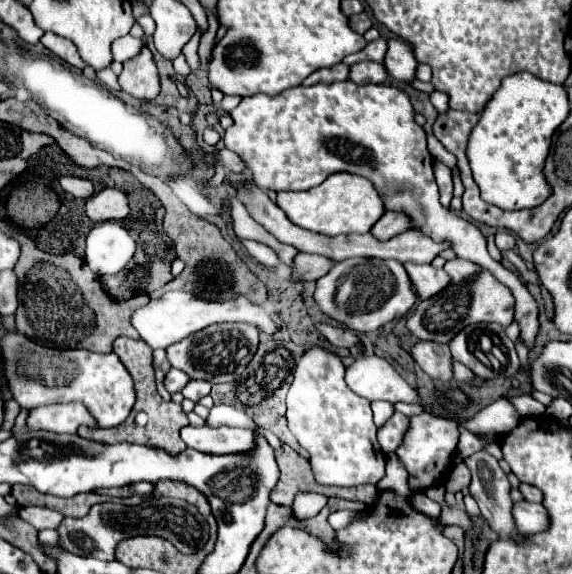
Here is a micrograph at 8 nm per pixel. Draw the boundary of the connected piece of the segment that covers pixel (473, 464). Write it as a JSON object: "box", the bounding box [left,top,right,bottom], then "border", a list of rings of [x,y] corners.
{"box":[464,452,520,538],"border":[[[476,452],[464,464],[472,472],[470,494],[478,502],[482,516],[498,534],[504,532],[510,538],[518,538],[520,532],[514,528],[510,514],[510,482],[498,460],[488,452]]]}

